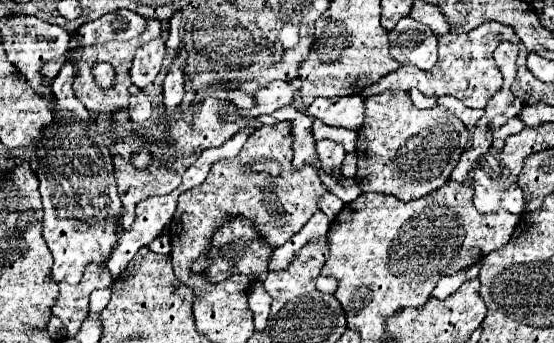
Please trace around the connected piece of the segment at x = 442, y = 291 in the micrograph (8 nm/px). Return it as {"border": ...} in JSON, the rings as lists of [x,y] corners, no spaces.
{"border":[[[472,265],[472,267],[462,269],[460,273],[456,273],[456,275],[452,275],[452,277],[442,277],[442,279],[438,281],[438,285],[434,287],[432,297],[436,297],[436,299],[446,299],[446,297],[450,297],[466,279],[472,279],[472,277],[476,277],[476,275],[478,275],[478,265]]]}

